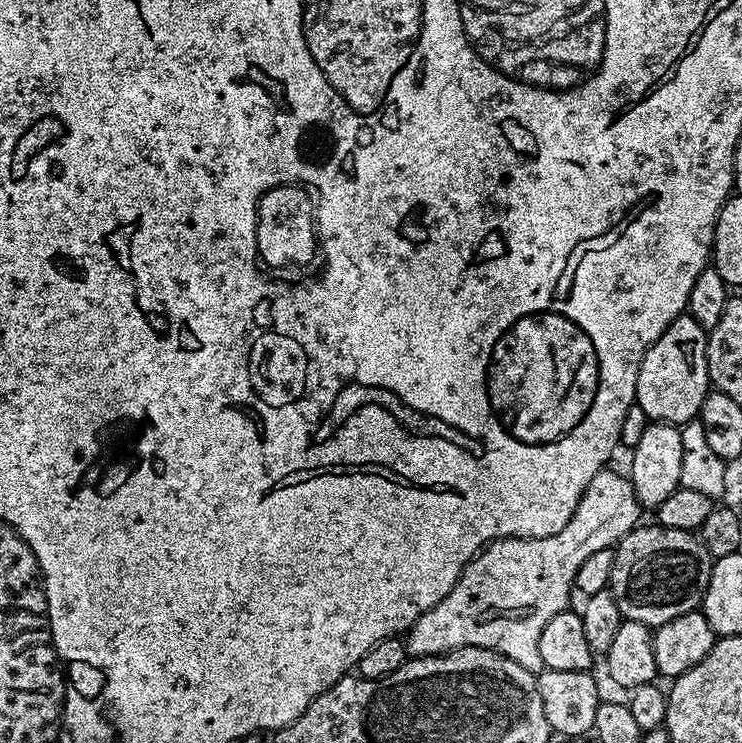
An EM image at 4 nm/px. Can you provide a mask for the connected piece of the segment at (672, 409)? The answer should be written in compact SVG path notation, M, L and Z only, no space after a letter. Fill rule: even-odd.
M687 314L674 318L662 338L648 347L638 370L635 403L642 406L649 421L683 426L699 417L702 402L710 391L707 349L708 332Z

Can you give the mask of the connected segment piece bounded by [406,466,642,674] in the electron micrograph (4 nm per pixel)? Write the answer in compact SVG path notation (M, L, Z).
M604 467L601 472L594 474L594 478L590 478L590 486L586 486L570 522L566 522L566 526L562 526L562 530L558 530L558 534L550 534L550 538L530 538L529 540L494 540L480 551L464 568L464 573L458 578L458 582L454 582L454 590L450 590L450 594L446 594L446 598L442 598L442 602L438 602L438 606L426 610L426 614L418 617L412 627L408 629L406 647L409 657L443 656L456 648L489 648L495 652L501 652L506 658L518 662L518 666L522 666L534 674L545 671L542 654L538 654L538 638L542 638L542 630L546 630L546 622L550 622L550 618L554 618L554 614L563 612L569 607L568 599L574 596L578 566L582 566L582 562L586 562L586 558L590 558L590 554L595 554L598 550L615 549L620 540L641 523L640 515L642 515L642 509L640 503L636 501L631 479L625 473L623 476L620 472L611 472L611 467Z

